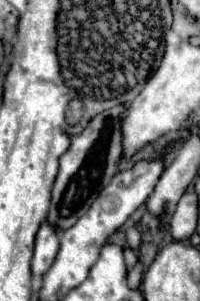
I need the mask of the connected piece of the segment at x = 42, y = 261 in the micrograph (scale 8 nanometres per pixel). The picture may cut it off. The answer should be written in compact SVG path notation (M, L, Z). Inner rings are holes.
M45 220L35 236L35 254L31 262L35 276L45 274L49 270L53 258L57 256L57 250L59 250L59 232L55 232L55 228L51 228L51 224L47 224Z

